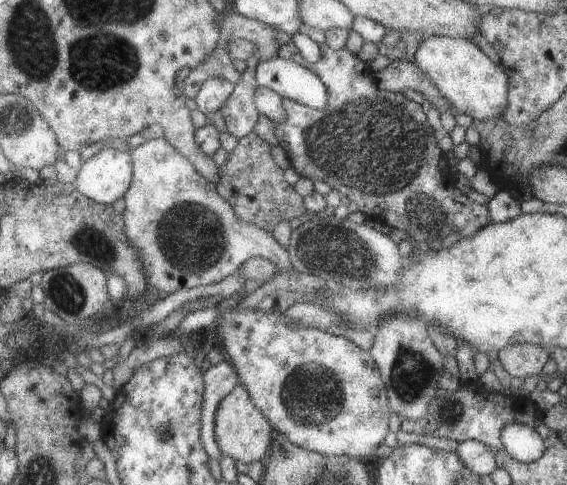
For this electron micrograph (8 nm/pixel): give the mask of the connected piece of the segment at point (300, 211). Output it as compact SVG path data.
M257 132L238 139L238 145L229 153L220 172L218 190L225 200L232 203L243 222L255 224L271 233L279 222L290 222L306 214L303 196L299 196L292 184L287 182L285 170L271 154L271 143L263 140Z

